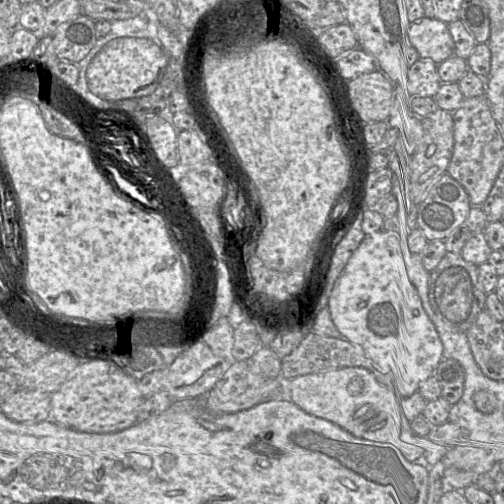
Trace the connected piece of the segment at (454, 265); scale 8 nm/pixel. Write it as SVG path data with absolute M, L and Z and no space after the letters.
M447 252L437 267L429 272L428 298L431 306L445 325L454 325L464 334L476 321L479 313L485 310L486 296L478 282L478 267L465 261L459 253Z

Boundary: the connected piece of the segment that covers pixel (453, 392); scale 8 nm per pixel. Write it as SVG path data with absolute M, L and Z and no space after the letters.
M443 358L430 377L434 377L440 383L441 398L450 405L461 399L464 392L465 372L457 361Z

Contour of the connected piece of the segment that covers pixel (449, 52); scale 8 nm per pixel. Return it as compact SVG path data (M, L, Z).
M423 18L410 24L408 39L421 59L439 64L454 56L454 41L448 23L435 18Z

